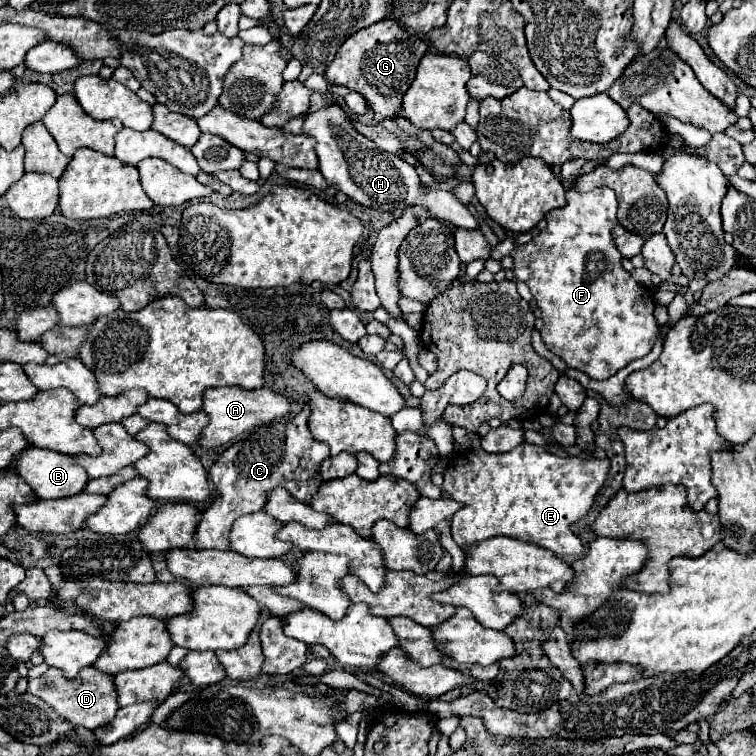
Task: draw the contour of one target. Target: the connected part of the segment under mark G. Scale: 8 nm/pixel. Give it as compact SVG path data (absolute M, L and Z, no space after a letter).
M385 18L367 30L359 30L343 42L335 60L327 66L325 78L331 84L347 86L365 96L377 116L397 116L401 112L401 98L415 78L419 60L427 52L427 42L409 34L393 18Z

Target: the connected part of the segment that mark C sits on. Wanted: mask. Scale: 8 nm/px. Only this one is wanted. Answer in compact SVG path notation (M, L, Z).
M311 406L303 410L289 422L275 422L271 426L261 426L251 432L247 438L229 446L209 470L211 480L219 492L219 498L203 512L197 526L197 550L229 548L229 532L233 522L243 514L253 514L263 510L267 504L267 494L275 488L287 488L301 502L309 502L319 490L319 464L329 456L327 444L313 438L309 432L309 414Z

